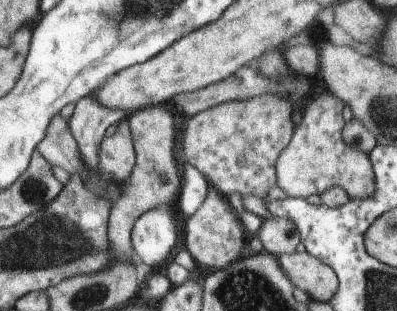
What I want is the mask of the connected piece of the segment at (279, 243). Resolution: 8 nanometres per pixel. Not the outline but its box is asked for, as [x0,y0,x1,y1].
[257,215,299,257]

